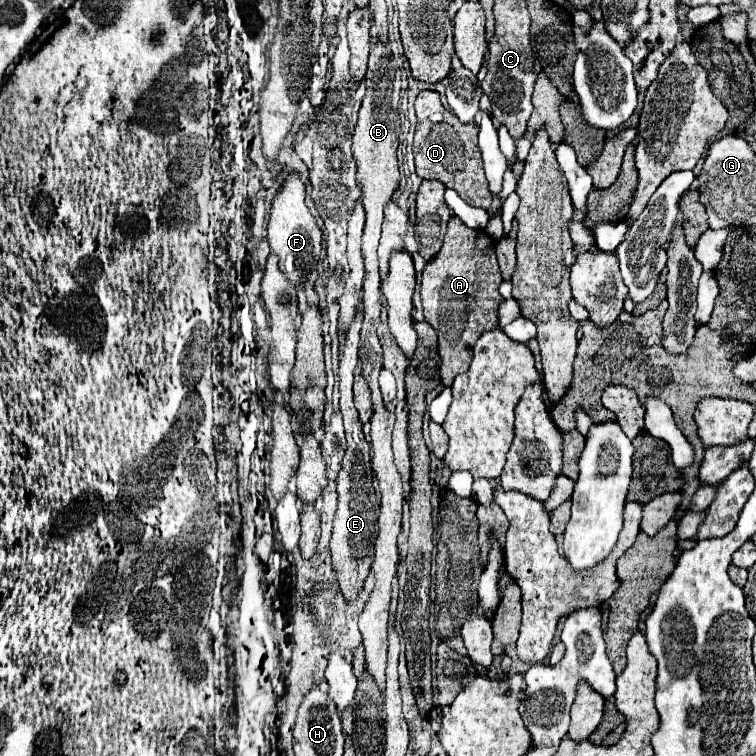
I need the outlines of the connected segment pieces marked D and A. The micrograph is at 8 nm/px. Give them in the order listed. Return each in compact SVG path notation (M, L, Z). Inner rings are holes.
M421 91L415 99L417 131L415 131L415 169L421 179L439 179L445 187L455 189L463 201L473 207L491 209L491 191L483 173L483 161L477 147L477 127L461 123L449 113L439 99L437 91Z
M451 217L443 247L435 259L427 261L421 279L421 297L425 321L431 323L439 335L439 355L441 355L441 383L451 385L455 375L467 371L475 347L475 339L483 331L499 327L499 303L503 297L499 293L503 277L495 257L495 243L485 231L475 231L463 227L463 221Z

